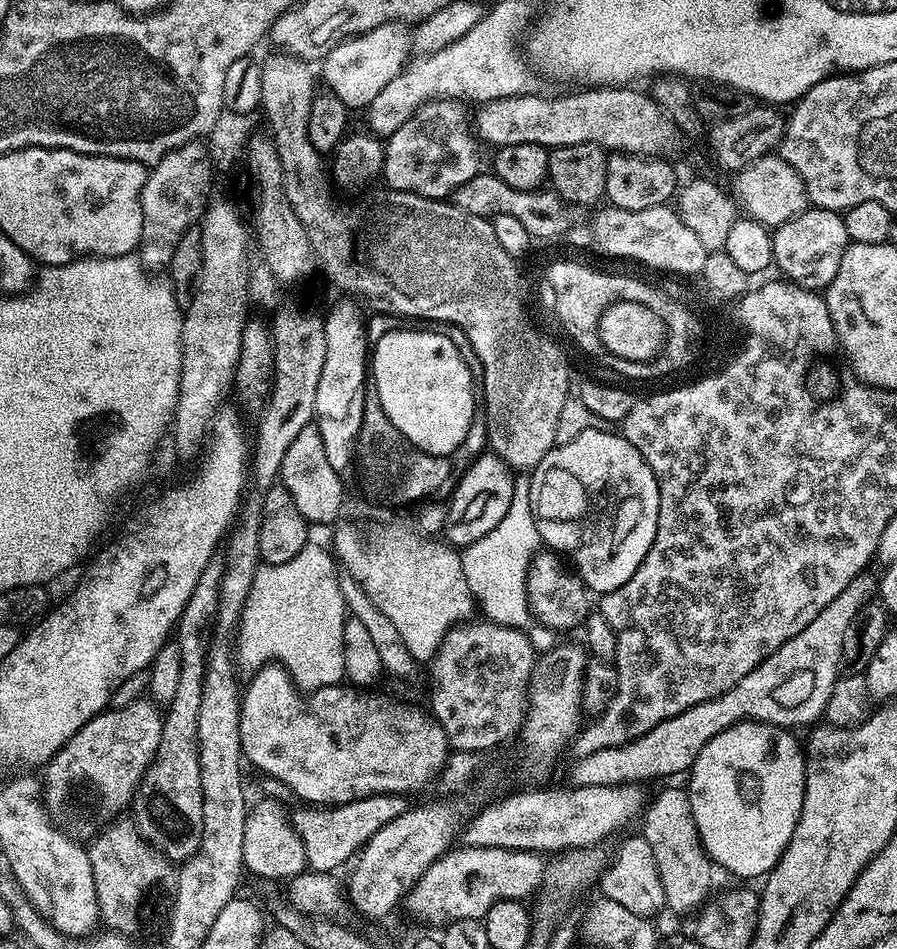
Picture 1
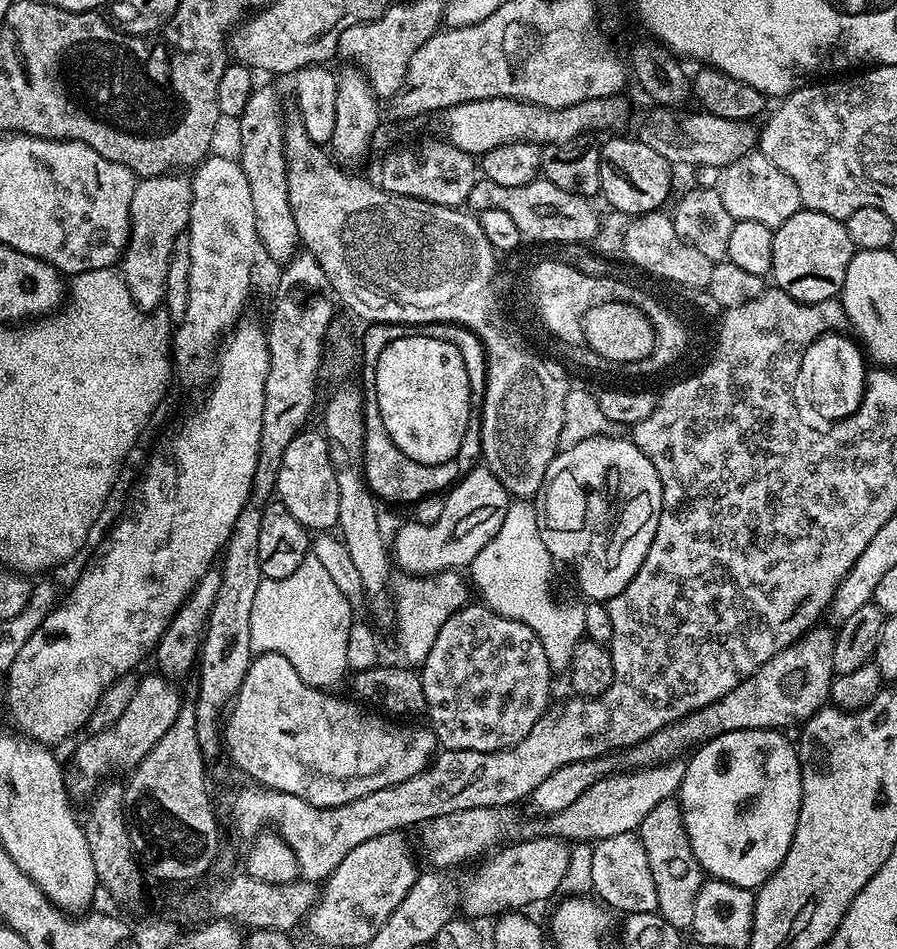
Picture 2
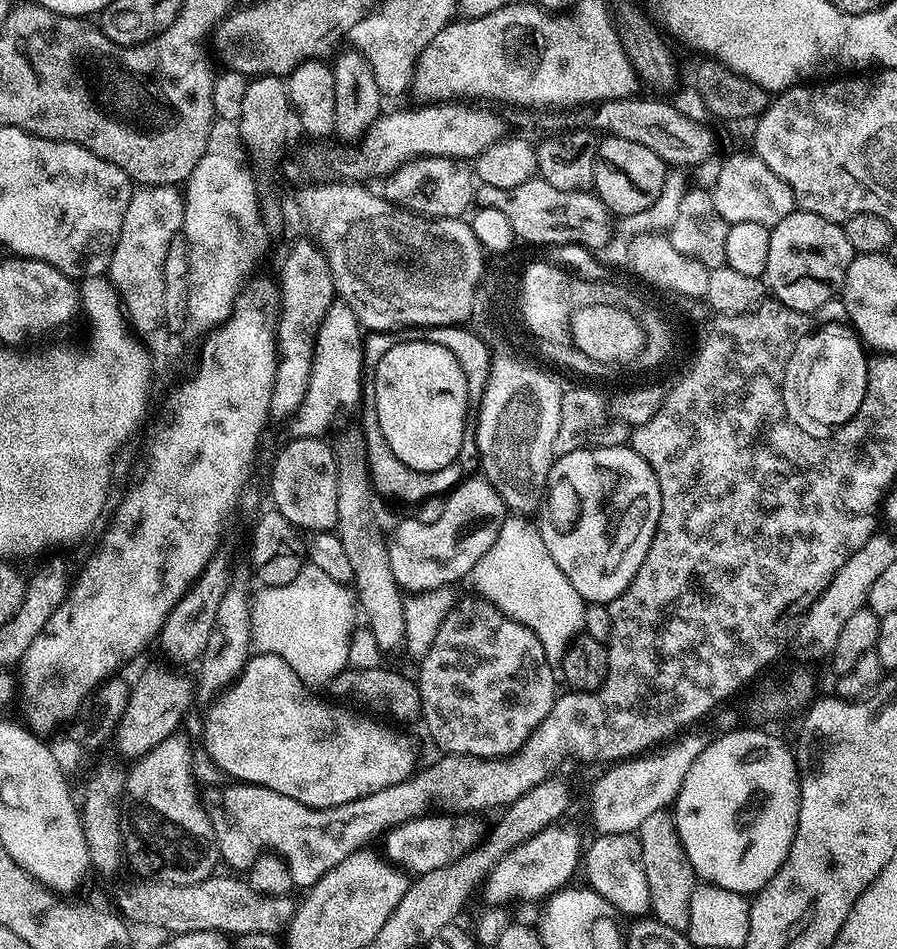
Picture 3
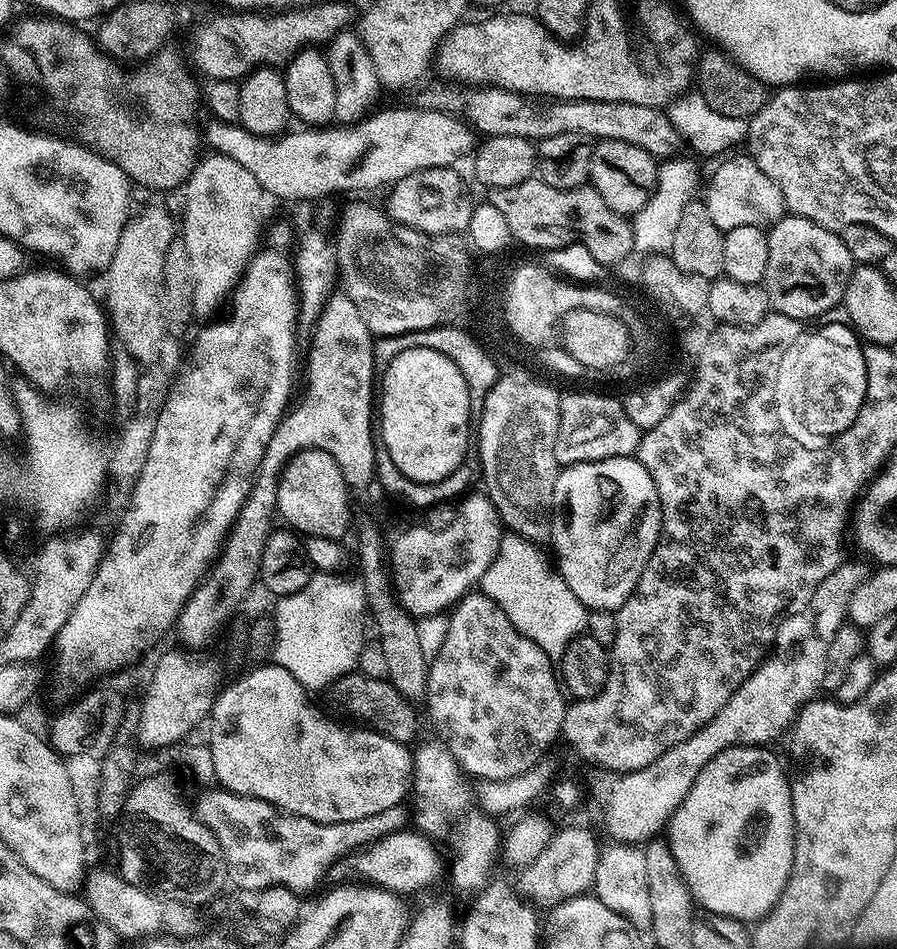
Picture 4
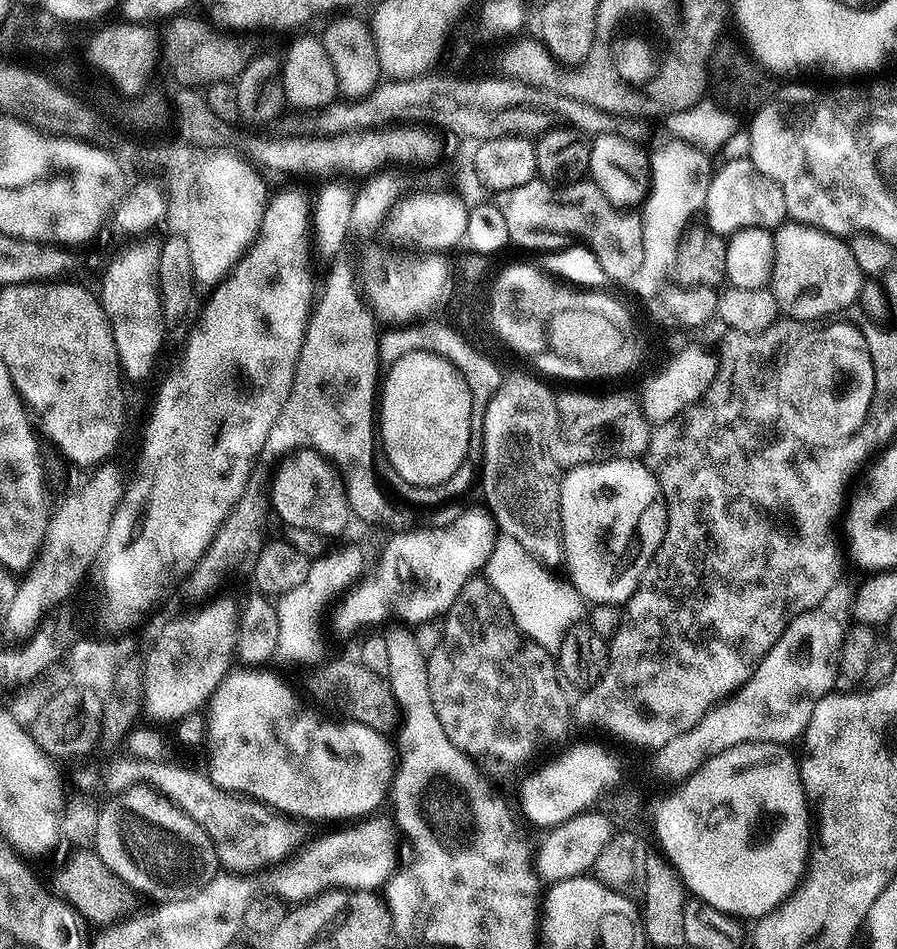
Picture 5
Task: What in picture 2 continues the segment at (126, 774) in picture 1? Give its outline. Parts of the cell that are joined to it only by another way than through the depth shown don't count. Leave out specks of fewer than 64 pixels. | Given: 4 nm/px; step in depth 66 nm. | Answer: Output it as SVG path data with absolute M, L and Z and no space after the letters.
M159 674L142 677L140 685L134 688L121 707L125 708L121 710L120 717L105 732L100 732L77 746L72 760L80 772L73 776L71 773L66 780L73 797L80 796L83 792L91 793L105 779L103 776L107 772L131 773L142 762L142 758L150 754L158 738L162 738L162 734L166 734L166 730L174 726L174 718L178 718L178 710L182 707L179 694L172 688L175 687Z

